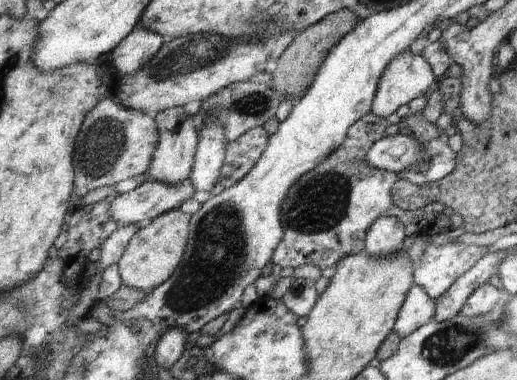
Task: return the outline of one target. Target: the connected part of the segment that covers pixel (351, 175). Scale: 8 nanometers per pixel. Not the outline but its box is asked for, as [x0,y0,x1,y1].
[274,113,419,280]

